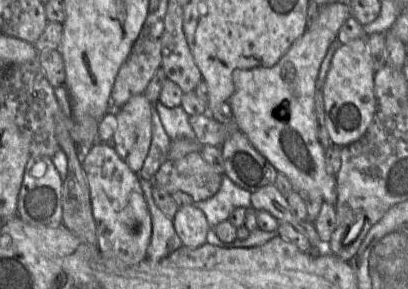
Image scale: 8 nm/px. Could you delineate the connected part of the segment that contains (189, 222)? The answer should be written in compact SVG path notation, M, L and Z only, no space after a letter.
M196 204L179 208L173 217L173 225L184 246L198 248L206 243L210 227L205 214Z

